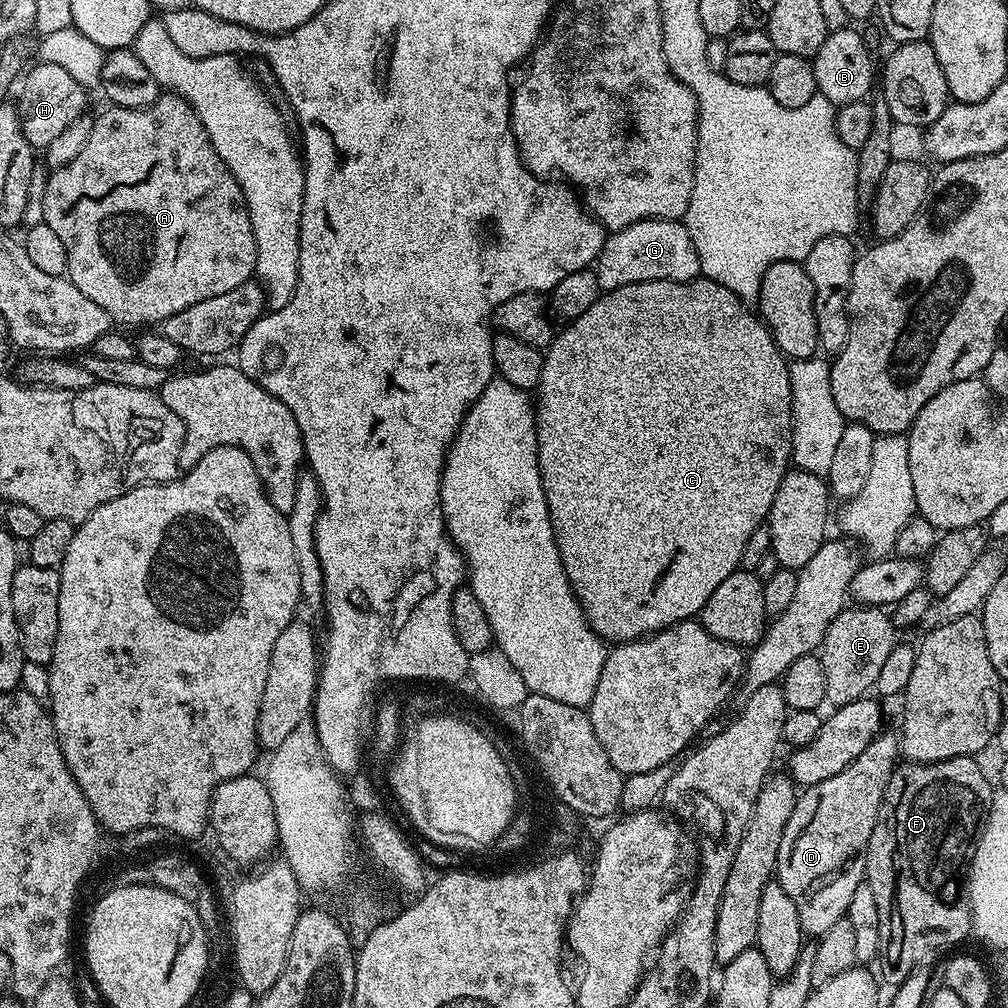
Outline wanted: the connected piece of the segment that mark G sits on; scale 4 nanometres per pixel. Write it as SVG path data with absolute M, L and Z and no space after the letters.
M639 220L625 228L617 228L605 239L600 255L594 261L594 271L601 289L605 292L618 286L630 286L638 282L654 282L655 280L673 280L686 282L697 279L701 275L698 262L698 250L694 250L694 242L680 220Z

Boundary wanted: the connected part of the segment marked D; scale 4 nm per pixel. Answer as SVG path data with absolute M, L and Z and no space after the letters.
M884 730L873 738L870 746L862 750L862 754L858 754L858 758L854 758L854 762L846 766L846 770L842 770L842 774L826 778L826 782L809 784L797 795L796 805L790 814L790 822L786 822L786 830L778 847L774 880L794 900L802 930L809 937L818 938L826 934L826 930L830 930L834 922L845 919L850 898L854 898L854 890L858 890L858 886L865 883L864 859L868 853L868 839L874 830L884 791L897 763L897 733Z

